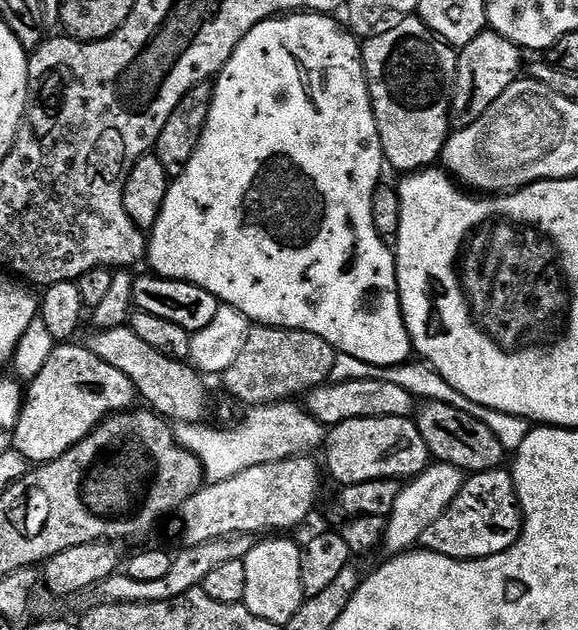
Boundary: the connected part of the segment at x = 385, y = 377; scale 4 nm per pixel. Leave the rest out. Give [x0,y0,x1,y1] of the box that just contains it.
[331,354,532,453]

